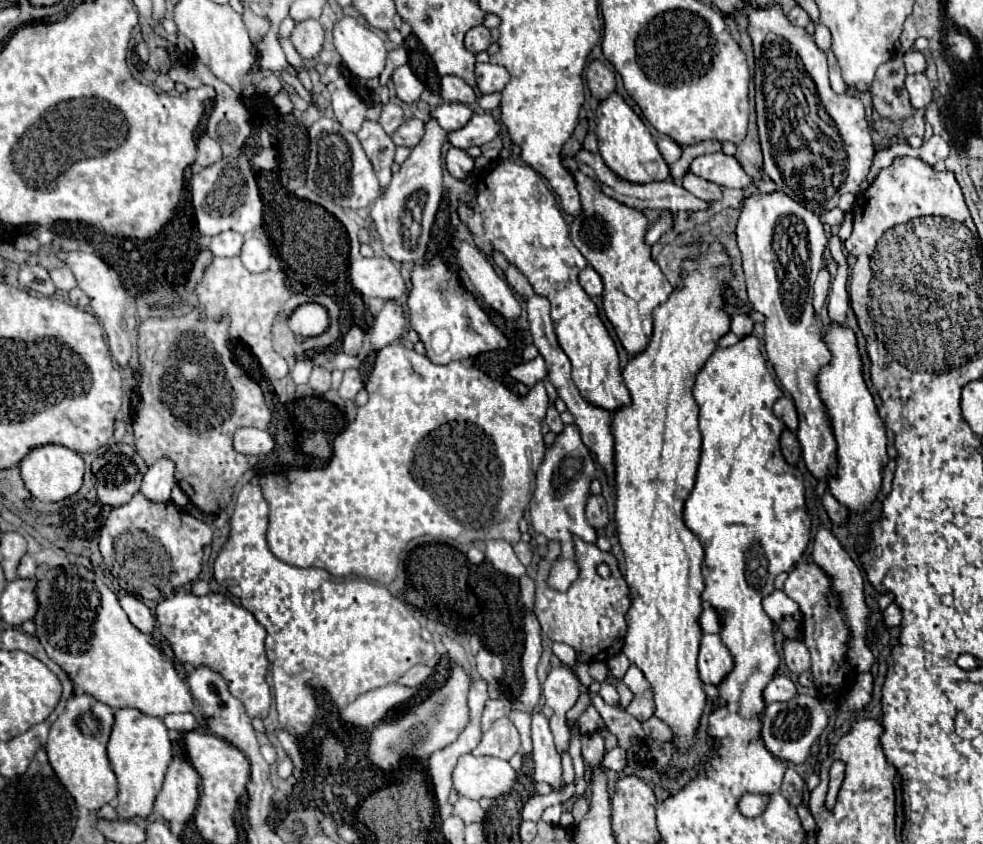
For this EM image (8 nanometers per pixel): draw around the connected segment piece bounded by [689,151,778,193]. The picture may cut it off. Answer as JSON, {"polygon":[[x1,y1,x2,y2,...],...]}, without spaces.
{"polygon":[[723,151,695,157,691,167,689,167,689,171,699,175,699,177,703,177,703,179,707,179,707,181,713,181,713,183,717,183,721,187,743,189,743,187,755,185,763,193,772,193,778,190,772,180,761,179,756,181,753,177,749,177,743,171,743,167,739,165,737,159,725,155]]}

